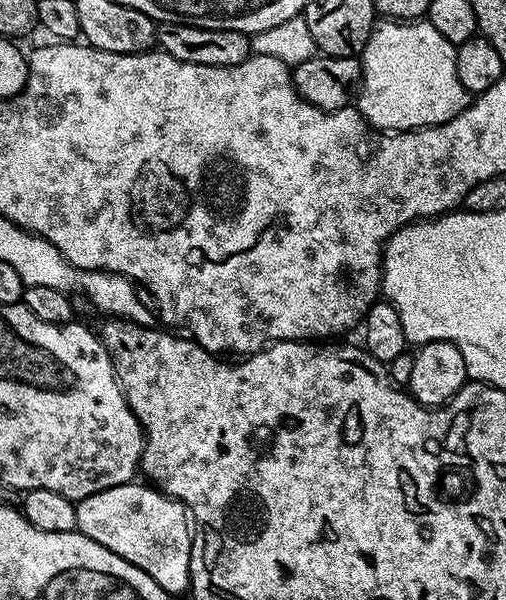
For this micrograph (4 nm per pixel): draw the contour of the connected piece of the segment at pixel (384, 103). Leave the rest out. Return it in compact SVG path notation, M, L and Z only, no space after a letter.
M427 20L381 21L373 26L370 40L359 60L358 109L369 127L377 131L399 132L419 130L421 126L441 126L464 111L469 93L462 88L462 80L458 80L456 47L446 40L446 36L438 36L438 28L431 26Z

